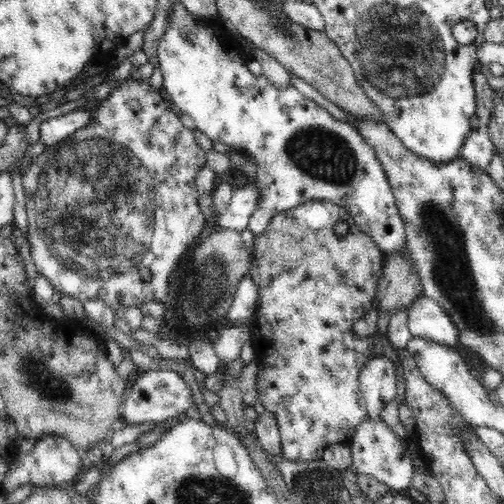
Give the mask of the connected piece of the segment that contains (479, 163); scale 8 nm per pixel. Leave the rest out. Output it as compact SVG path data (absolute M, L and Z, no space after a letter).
M487 125L472 129L460 147L460 156L474 169L487 172L488 164L496 154L495 146L490 140Z

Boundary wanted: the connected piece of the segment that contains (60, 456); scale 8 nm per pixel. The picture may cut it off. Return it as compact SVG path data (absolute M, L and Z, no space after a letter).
M60 436L44 437L34 444L30 454L17 452L13 464L3 479L2 488L8 496L14 490L26 484L32 484L35 487L42 487L44 484L60 487L60 484L76 482L80 472L82 472L82 460L80 460L78 450L74 445Z

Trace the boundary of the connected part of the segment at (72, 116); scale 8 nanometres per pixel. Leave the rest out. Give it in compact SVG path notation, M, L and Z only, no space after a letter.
M78 109L67 114L51 117L39 126L40 140L44 142L47 149L52 149L54 144L61 143L70 135L86 128L91 120L91 111Z

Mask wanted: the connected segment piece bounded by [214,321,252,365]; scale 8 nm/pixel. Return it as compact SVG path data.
M232 321L229 326L219 335L215 342L216 355L218 355L218 362L224 365L230 365L233 360L240 357L240 350L242 344L246 340L251 340L252 331L250 331L250 324L234 325Z

